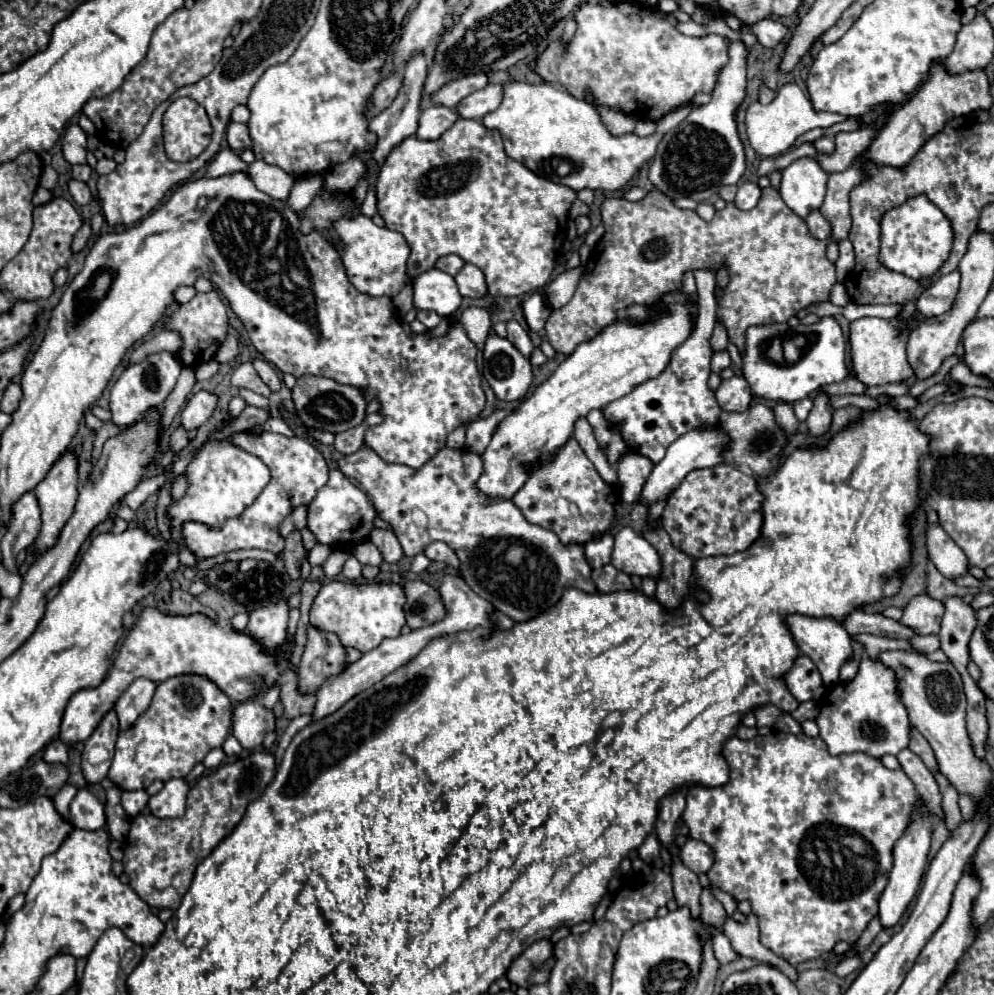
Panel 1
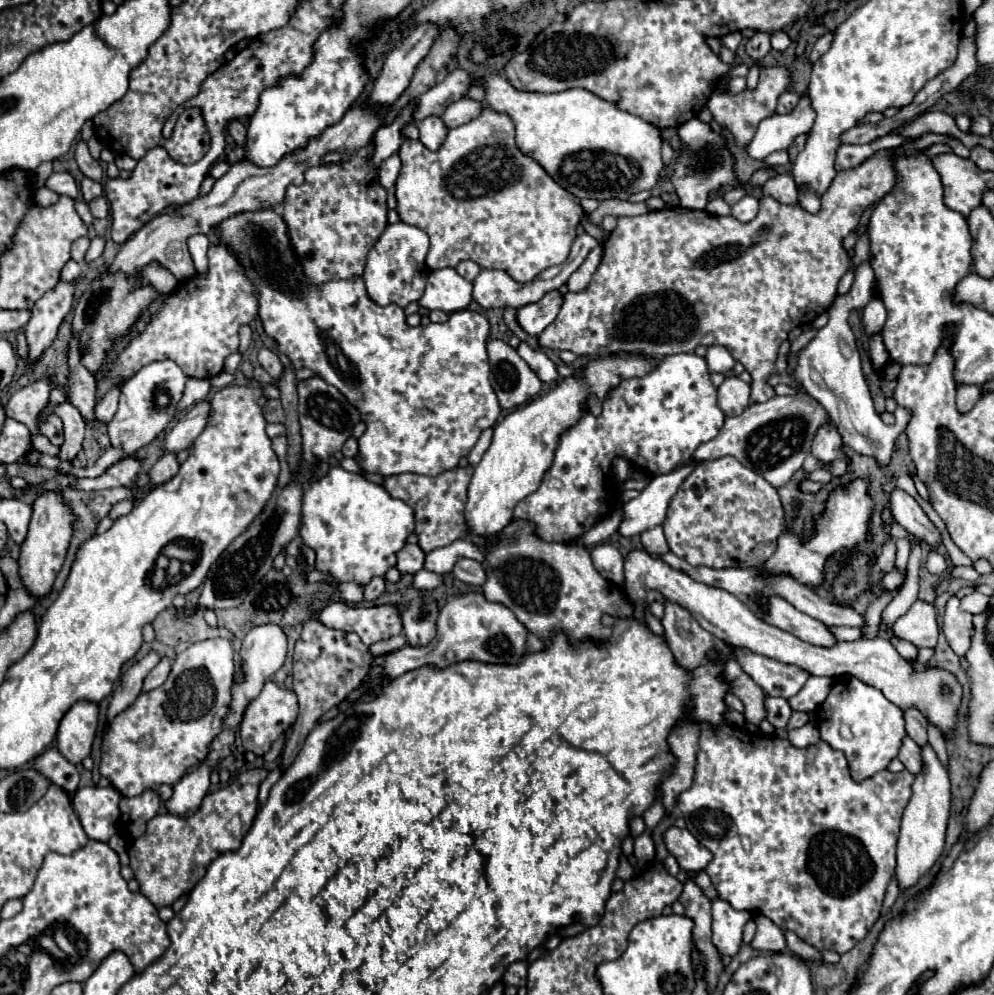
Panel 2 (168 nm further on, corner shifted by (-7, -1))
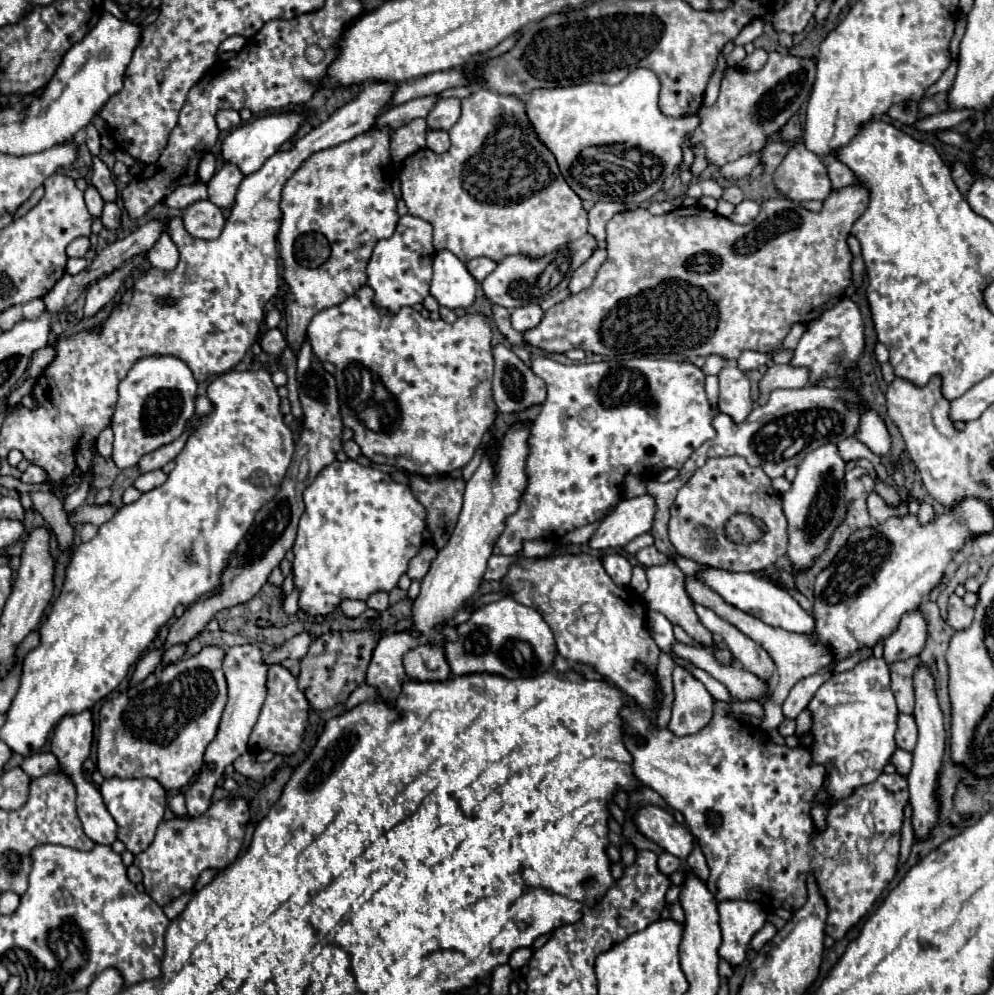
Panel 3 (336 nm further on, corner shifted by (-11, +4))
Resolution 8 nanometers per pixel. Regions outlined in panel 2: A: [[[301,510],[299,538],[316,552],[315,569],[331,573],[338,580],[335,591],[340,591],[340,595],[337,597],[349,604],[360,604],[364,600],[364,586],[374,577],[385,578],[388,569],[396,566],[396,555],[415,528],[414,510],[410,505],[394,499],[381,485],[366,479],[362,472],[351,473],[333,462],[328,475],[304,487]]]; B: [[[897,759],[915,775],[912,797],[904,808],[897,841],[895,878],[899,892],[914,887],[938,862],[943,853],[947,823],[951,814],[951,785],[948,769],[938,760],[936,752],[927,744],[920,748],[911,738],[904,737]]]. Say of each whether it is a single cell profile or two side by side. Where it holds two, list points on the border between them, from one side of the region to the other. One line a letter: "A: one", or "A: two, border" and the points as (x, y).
A: two, border (339, 582), (354, 580), (363, 586)
B: two, border (921, 748), (922, 768), (915, 776)

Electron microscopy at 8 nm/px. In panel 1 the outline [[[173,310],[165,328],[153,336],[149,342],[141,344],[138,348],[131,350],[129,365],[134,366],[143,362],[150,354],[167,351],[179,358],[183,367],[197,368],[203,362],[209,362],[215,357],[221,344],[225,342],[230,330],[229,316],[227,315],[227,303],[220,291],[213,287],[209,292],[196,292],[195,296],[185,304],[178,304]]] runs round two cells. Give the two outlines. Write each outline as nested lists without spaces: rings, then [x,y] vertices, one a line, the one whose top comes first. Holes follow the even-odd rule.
[[[213,287],[213,290],[209,290],[209,292],[196,292],[189,302],[178,305],[167,318],[164,329],[177,332],[183,339],[183,345],[177,354],[181,365],[191,369],[197,368],[199,364],[209,362],[215,357],[217,350],[228,336],[230,325],[227,303],[220,291]]]
[[[163,329],[159,334],[153,336],[149,342],[145,342],[138,348],[131,350],[128,366],[134,366],[137,363],[143,362],[147,356],[156,352],[167,351],[177,356],[181,345],[183,345],[183,339],[181,339],[181,336],[177,332]]]

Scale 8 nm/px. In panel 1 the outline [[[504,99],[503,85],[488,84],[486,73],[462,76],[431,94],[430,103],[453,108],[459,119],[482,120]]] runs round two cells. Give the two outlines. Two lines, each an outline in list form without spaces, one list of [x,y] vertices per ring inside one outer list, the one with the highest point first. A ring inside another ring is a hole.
[[[486,73],[462,76],[457,80],[447,82],[447,84],[441,86],[441,89],[433,92],[430,103],[455,109],[455,105],[459,104],[463,98],[466,98],[476,90],[485,88],[485,86],[488,86]]]
[[[488,84],[485,88],[463,98],[455,105],[455,112],[459,115],[459,119],[482,120],[485,114],[498,108],[502,99],[504,99],[503,85]]]

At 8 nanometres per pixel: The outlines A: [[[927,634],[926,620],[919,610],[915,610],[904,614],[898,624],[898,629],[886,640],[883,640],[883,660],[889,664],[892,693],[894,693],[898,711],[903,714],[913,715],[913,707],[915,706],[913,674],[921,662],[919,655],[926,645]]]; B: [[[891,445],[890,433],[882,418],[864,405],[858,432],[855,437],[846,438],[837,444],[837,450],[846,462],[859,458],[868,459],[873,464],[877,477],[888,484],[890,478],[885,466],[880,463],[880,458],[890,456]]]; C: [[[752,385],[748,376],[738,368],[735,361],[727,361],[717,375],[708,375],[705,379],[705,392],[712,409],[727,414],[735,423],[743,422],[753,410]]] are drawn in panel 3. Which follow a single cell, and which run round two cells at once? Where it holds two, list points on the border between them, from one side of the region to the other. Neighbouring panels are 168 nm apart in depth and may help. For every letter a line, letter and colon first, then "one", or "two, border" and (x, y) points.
A: two, border (918, 656), (898, 660), (889, 665)
B: two, border (854, 437), (863, 442), (880, 457)
C: two, border (717, 375), (718, 395), (716, 398), (716, 408)

